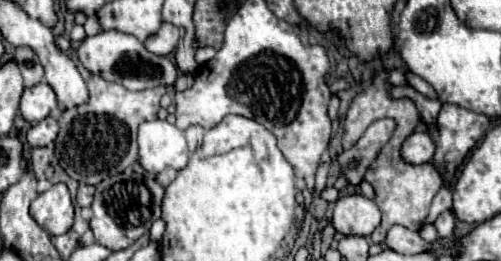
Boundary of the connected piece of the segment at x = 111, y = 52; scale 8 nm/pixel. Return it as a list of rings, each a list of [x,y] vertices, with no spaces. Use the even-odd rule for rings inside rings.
[[[100,31],[94,37],[86,37],[78,47],[78,59],[92,75],[98,75],[110,83],[120,83],[130,91],[152,89],[158,85],[170,87],[174,85],[178,75],[178,69],[168,57],[146,51],[144,43],[140,43],[134,35],[126,35],[120,31]]]

